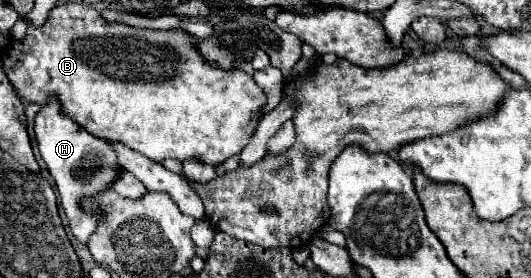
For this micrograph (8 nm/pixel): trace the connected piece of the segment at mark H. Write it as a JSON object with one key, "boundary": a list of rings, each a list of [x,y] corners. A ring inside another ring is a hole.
{"boundary":[[[52,99],[48,107],[42,107],[38,111],[34,131],[36,131],[40,155],[46,161],[48,171],[58,185],[62,207],[66,211],[66,217],[70,219],[70,231],[78,241],[86,243],[90,235],[98,229],[98,225],[106,219],[106,215],[102,209],[84,209],[82,203],[86,199],[96,199],[98,195],[108,191],[112,183],[120,179],[120,171],[124,171],[124,167],[118,163],[114,145],[110,141],[90,135],[84,127],[80,127],[72,119],[60,115],[60,107],[56,99]]]}

